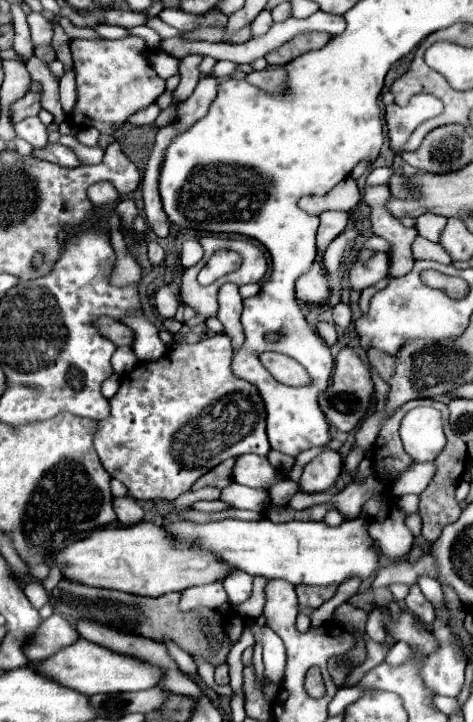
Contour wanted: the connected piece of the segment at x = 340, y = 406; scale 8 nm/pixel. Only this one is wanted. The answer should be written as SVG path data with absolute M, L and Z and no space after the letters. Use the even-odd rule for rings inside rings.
M342 346L338 358L336 358L336 370L334 370L334 382L328 386L320 396L320 408L326 414L326 420L334 424L342 432L350 432L362 422L366 412L374 406L374 382L370 378L368 366L360 360L358 352L352 346ZM342 360L342 362L338 362ZM346 368L346 370L338 370Z

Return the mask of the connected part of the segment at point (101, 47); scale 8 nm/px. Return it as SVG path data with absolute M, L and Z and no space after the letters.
M126 36L126 38L118 38L118 40L100 40L100 38L96 38L96 40L70 40L70 50L72 50L72 58L74 58L76 88L78 88L76 110L84 110L84 118L72 118L72 122L78 128L94 126L100 130L100 134L114 134L116 128L126 124L130 114L150 106L164 92L166 82L150 66L150 62L146 58L150 48L146 46L144 38Z

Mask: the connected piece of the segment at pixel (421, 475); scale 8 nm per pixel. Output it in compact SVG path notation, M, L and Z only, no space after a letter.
M416 462L416 464L412 464L412 468L408 468L404 472L404 476L398 478L398 482L394 484L392 492L396 496L410 494L410 492L420 494L428 486L432 476L434 476L434 462L422 462L422 464Z

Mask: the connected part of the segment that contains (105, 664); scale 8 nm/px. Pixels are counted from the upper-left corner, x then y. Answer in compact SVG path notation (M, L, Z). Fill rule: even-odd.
M84 638L74 642L72 646L62 648L58 654L48 658L44 664L32 664L34 668L40 668L40 672L48 674L60 684L68 684L68 688L76 688L78 692L84 692L88 696L100 694L100 692L136 692L136 690L148 690L160 684L164 680L164 670L150 666L148 662L136 660L134 656L124 656L118 652L112 652L108 648L100 648L98 644L92 644Z

